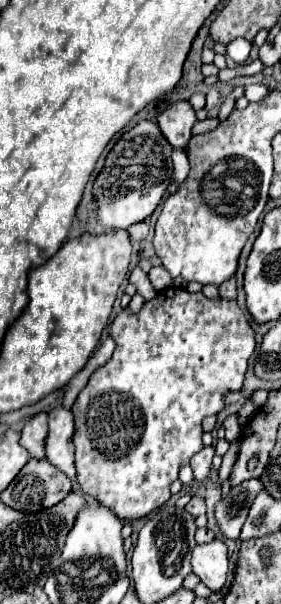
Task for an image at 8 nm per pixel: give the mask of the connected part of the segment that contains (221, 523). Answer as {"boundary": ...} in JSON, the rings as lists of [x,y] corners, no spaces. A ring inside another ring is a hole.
{"boundary":[[[258,478],[240,482],[238,486],[230,488],[230,492],[216,504],[214,508],[214,518],[216,524],[220,528],[220,532],[226,538],[238,538],[242,524],[248,516],[250,510],[250,502],[254,500],[254,496],[262,490],[262,484]]]}

